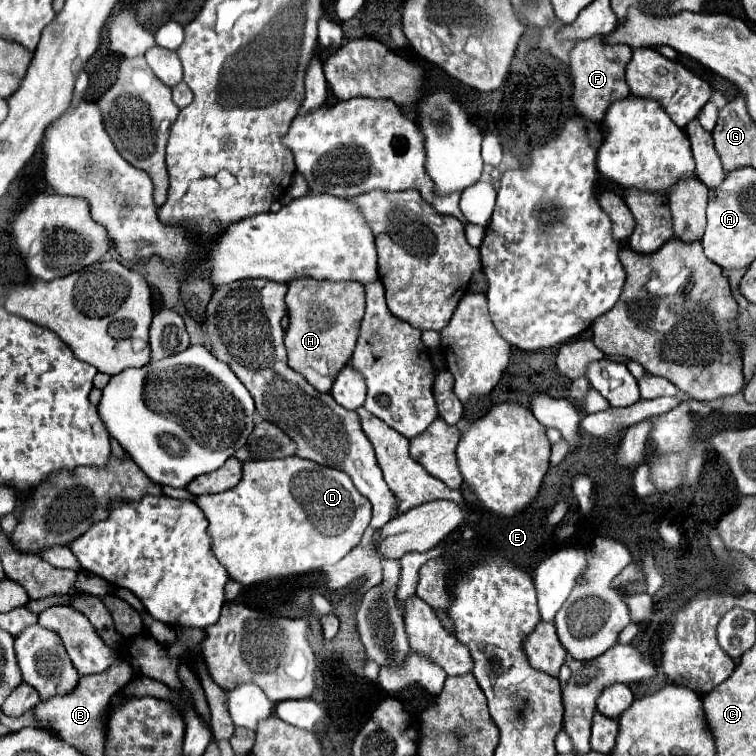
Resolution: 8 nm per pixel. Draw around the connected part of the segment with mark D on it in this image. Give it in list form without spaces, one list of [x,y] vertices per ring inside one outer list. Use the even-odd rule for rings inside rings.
[[[297,455],[285,459],[243,461],[243,477],[233,489],[217,495],[201,495],[195,501],[209,521],[207,533],[211,537],[213,555],[227,569],[229,577],[241,585],[269,581],[273,577],[301,575],[333,565],[361,541],[363,531],[371,521],[371,503],[367,503],[355,489],[347,473]]]

